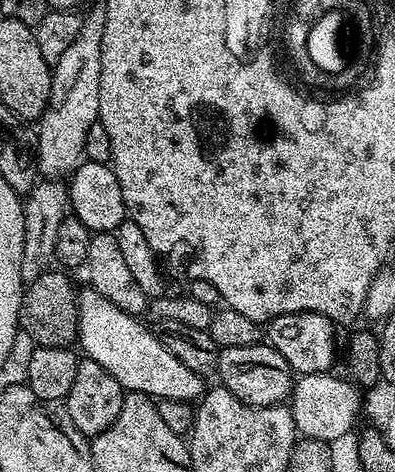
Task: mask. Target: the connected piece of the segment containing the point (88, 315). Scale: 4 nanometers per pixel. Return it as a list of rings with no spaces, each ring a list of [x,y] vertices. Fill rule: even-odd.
[[[90,288],[80,289],[77,294],[79,303],[79,336],[77,346],[86,357],[97,360],[113,380],[123,385],[124,391],[136,390],[153,399],[177,400],[194,403],[205,393],[204,375],[194,374],[169,348],[161,344],[154,329],[146,321],[140,320],[129,312],[121,312],[117,304],[109,304],[101,292]]]

